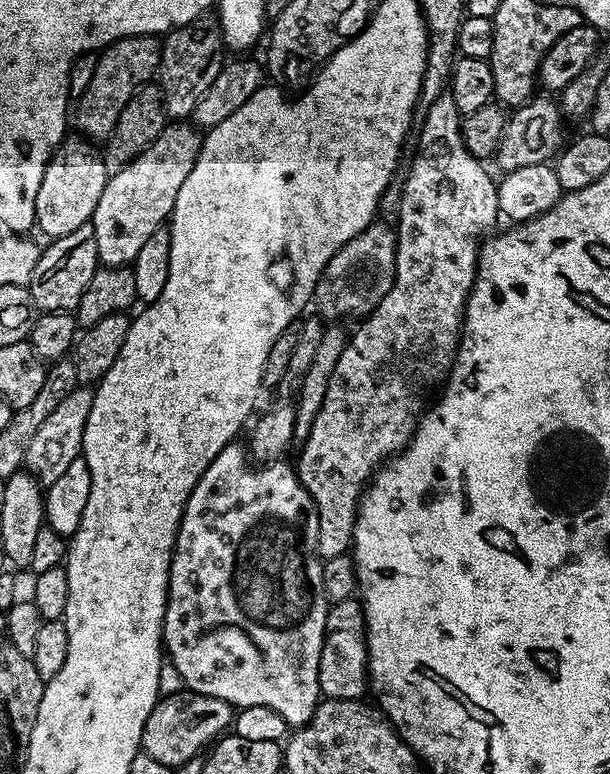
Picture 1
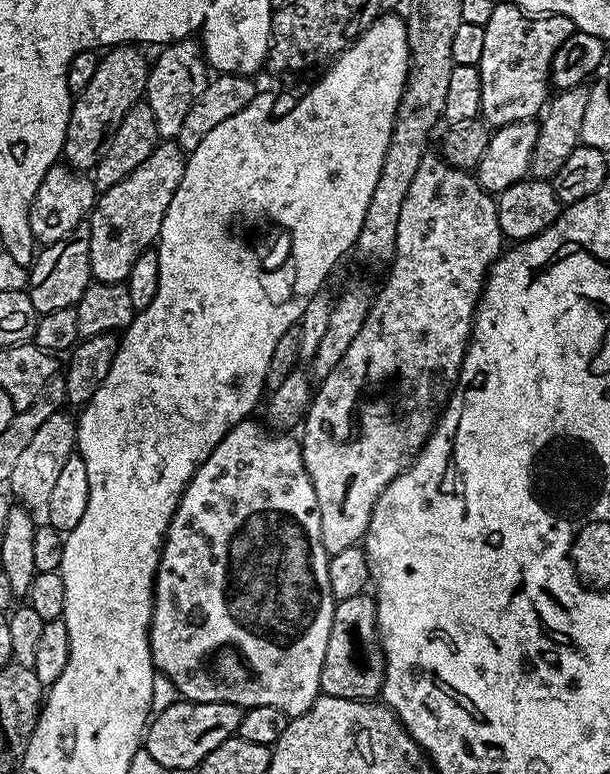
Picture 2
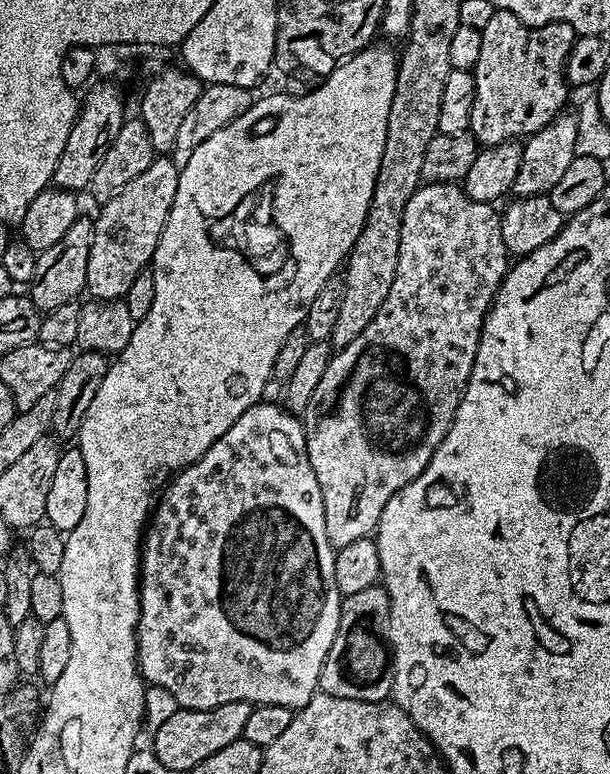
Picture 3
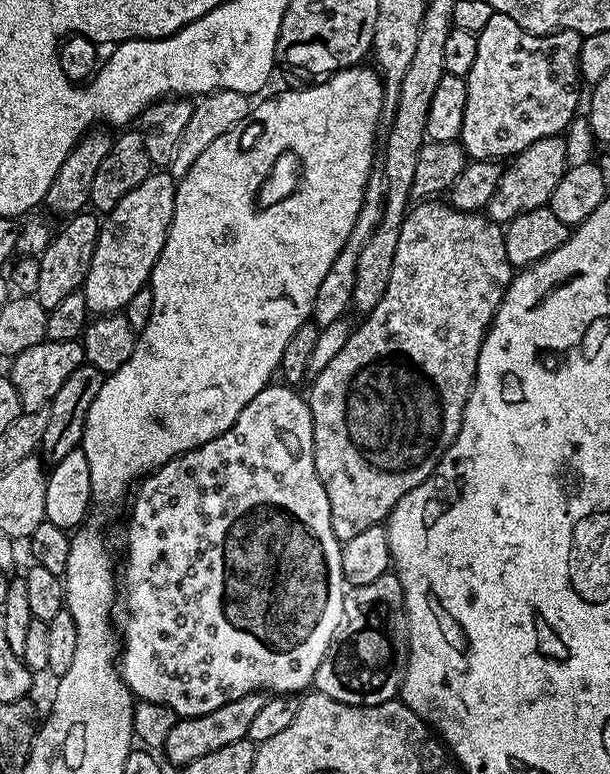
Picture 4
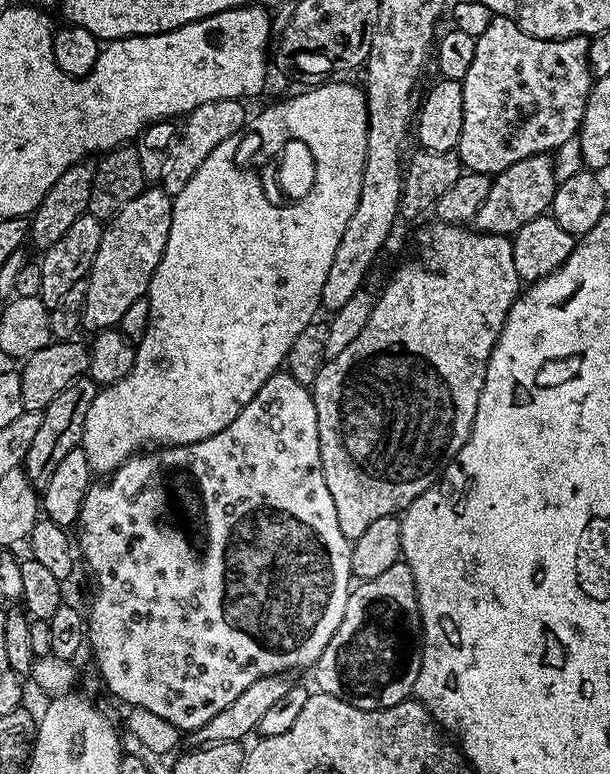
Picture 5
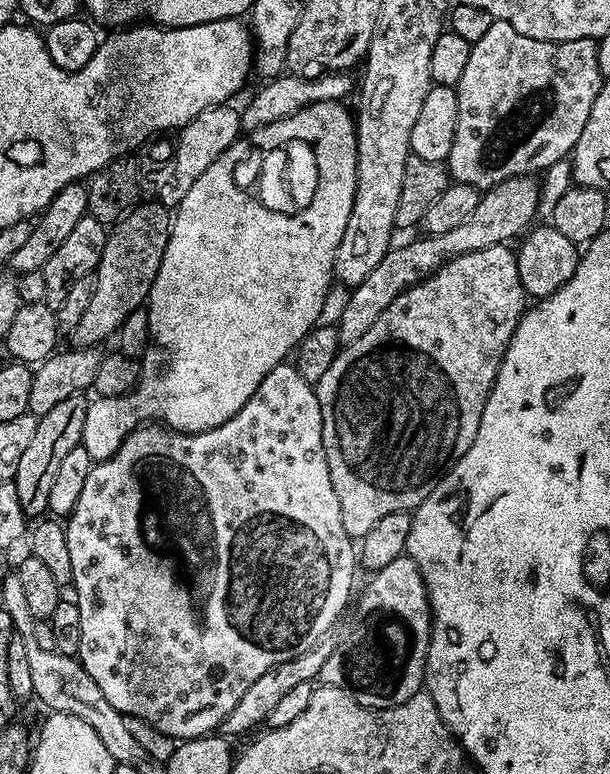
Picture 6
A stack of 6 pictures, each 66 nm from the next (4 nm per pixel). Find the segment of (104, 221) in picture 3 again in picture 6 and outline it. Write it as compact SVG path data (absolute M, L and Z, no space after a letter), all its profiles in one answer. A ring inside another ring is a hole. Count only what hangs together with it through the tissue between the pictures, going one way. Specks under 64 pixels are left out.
M159 202L144 203L137 203L123 220L111 225L106 238L106 250L102 250L102 258L94 273L94 294L90 297L90 303L86 305L86 314L82 314L82 322L78 322L78 326L70 334L71 343L77 348L94 348L103 345L103 340L111 341L122 322L126 322L126 317L134 314L134 310L145 307L152 283L158 274L158 266L162 266L162 254L166 254L174 216Z

